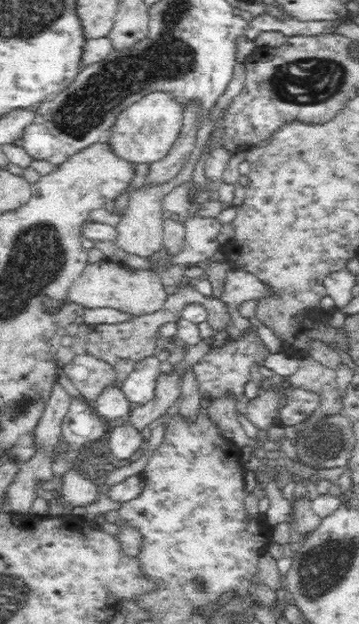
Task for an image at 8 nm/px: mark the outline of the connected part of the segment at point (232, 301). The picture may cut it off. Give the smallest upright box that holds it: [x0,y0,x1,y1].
[220,270,268,332]

